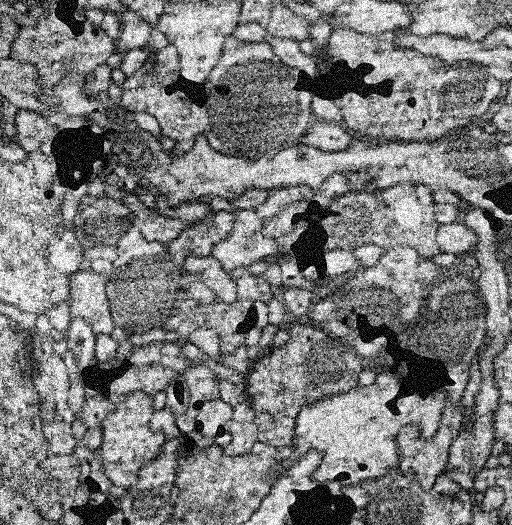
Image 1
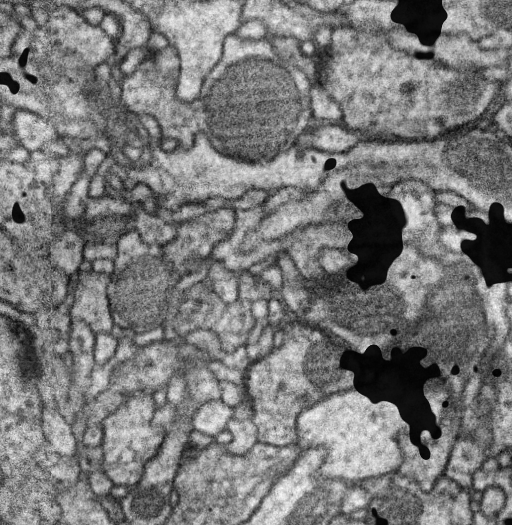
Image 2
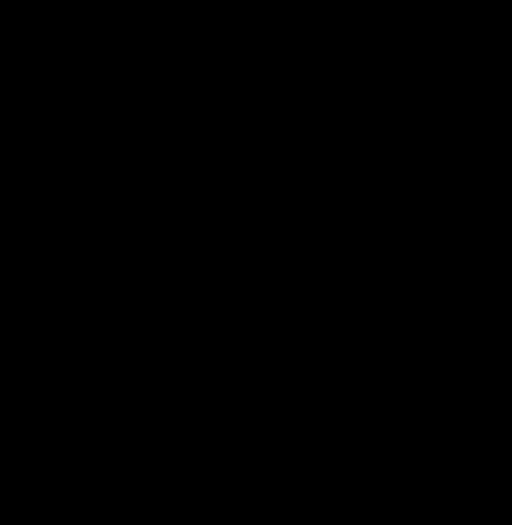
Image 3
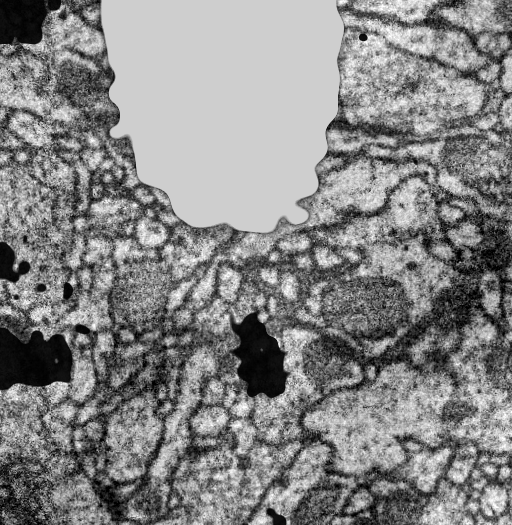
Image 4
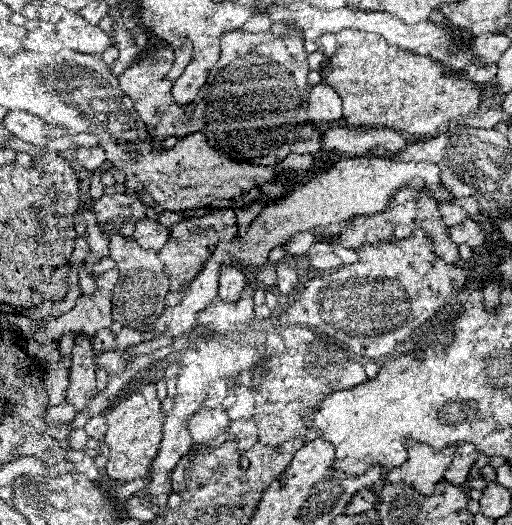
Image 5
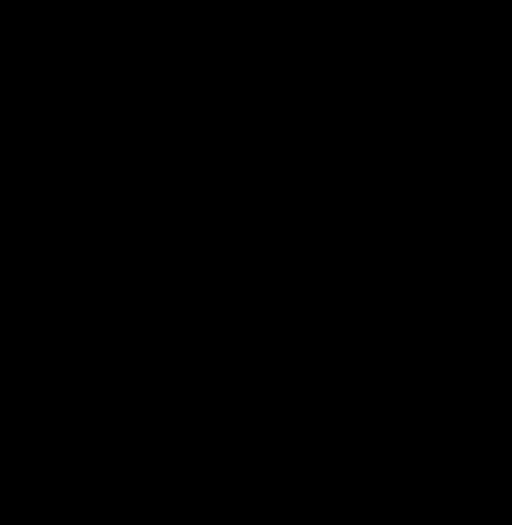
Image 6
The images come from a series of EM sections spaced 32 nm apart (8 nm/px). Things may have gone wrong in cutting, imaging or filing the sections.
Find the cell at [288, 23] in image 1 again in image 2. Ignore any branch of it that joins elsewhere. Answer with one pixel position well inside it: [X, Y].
[262, 4]

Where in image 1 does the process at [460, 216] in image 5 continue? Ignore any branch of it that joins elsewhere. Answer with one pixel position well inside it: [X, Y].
[445, 214]

